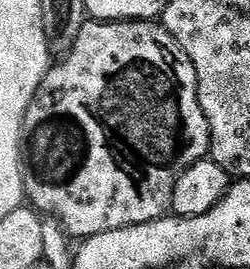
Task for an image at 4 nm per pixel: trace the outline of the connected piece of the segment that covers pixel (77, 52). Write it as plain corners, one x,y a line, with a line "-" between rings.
90,19
78,33
78,39
71,51
64,54
48,70
42,79
24,120
24,136
26,138
26,168
24,170
24,192
31,208
55,219
63,225
69,238
83,239
102,235
102,231
118,231
122,227
141,225
157,221
172,208
174,183
194,163
205,160
212,148
210,127
206,123
206,115
202,111
202,103
198,99
198,75
194,71
194,63
190,63
190,55
182,51
182,47
164,29
163,24
152,19
139,21
97,21

